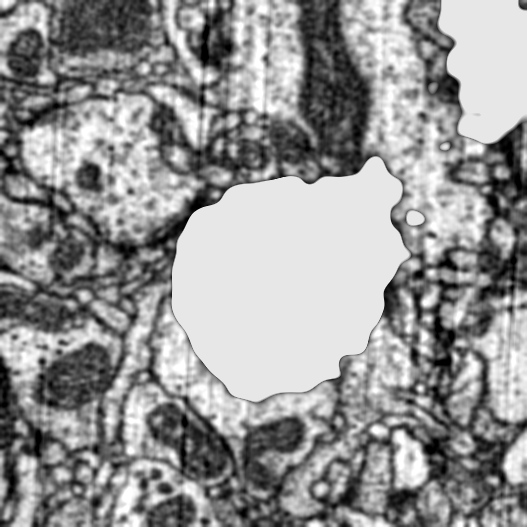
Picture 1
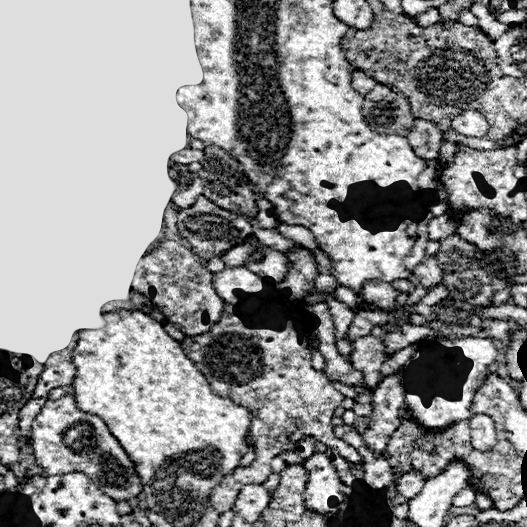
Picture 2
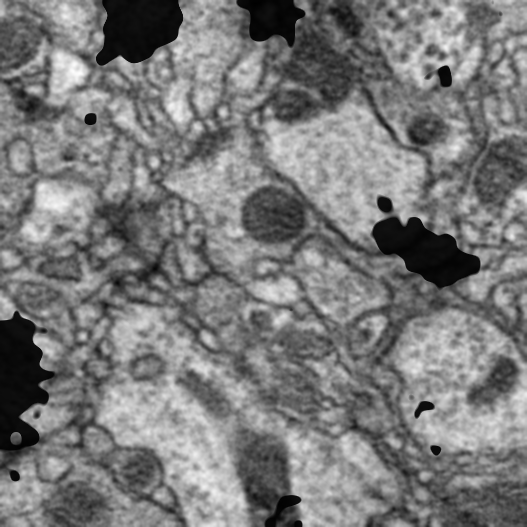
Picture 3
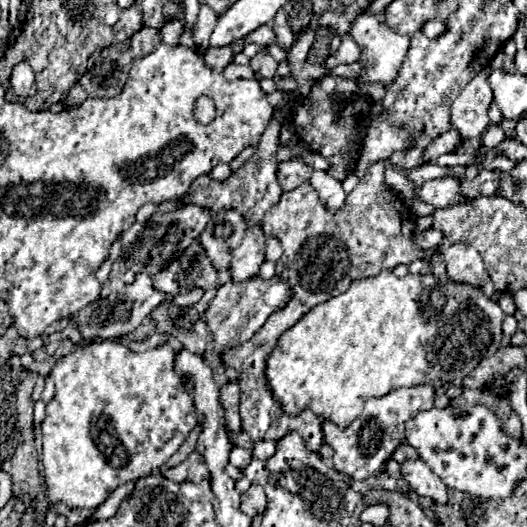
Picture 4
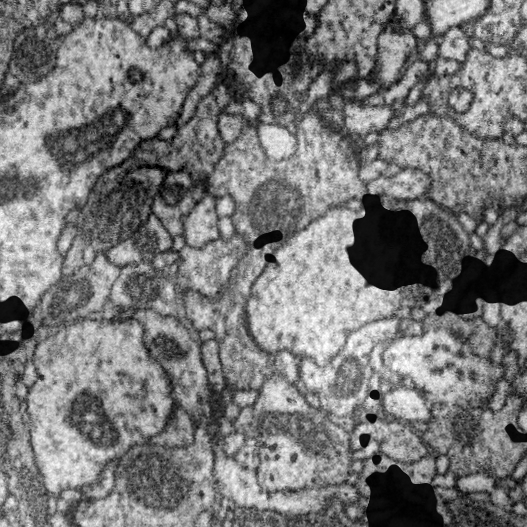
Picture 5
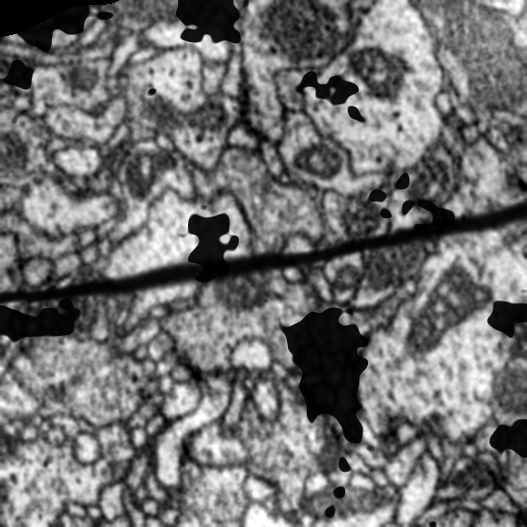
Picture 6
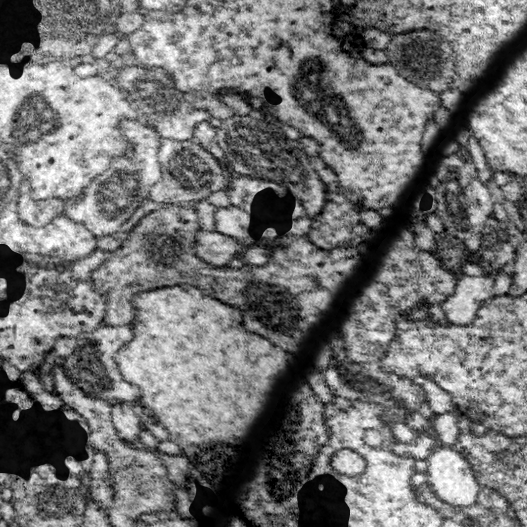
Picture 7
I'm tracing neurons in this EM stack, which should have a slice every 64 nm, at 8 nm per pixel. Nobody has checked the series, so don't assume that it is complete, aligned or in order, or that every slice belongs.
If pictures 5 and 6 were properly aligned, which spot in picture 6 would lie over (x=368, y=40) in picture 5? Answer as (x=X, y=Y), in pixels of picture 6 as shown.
(x=192, y=486)

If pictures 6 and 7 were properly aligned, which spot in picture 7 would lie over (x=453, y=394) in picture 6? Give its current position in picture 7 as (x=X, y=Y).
(x=410, y=123)

